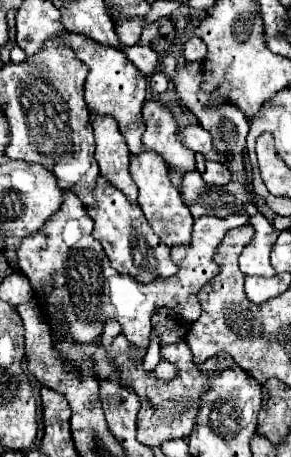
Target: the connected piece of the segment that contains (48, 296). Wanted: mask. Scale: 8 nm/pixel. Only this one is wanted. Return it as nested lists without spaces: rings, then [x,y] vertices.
[[[64,192],[64,202],[58,214],[50,216],[50,220],[42,226],[42,232],[36,232],[34,236],[28,236],[22,240],[18,248],[18,266],[24,272],[24,276],[30,280],[30,286],[36,294],[42,294],[42,300],[46,304],[52,304],[58,314],[64,314],[64,322],[54,324],[56,332],[56,342],[62,340],[72,340],[72,342],[96,342],[102,336],[102,330],[108,320],[116,320],[122,326],[122,334],[128,338],[132,350],[146,350],[150,346],[150,316],[156,306],[166,306],[175,309],[182,318],[194,322],[198,320],[202,308],[196,298],[200,288],[218,274],[218,266],[214,264],[212,256],[216,252],[216,246],[222,242],[224,234],[232,228],[240,228],[248,222],[248,214],[238,214],[238,216],[228,216],[228,218],[216,218],[216,216],[202,216],[194,220],[194,230],[192,230],[192,242],[182,248],[172,248],[172,258],[178,258],[178,274],[172,276],[172,280],[162,280],[162,282],[150,282],[150,284],[140,284],[132,276],[124,276],[116,272],[110,266],[110,260],[106,252],[102,250],[100,242],[92,236],[94,222],[86,212],[86,206],[78,200],[78,196]]]

